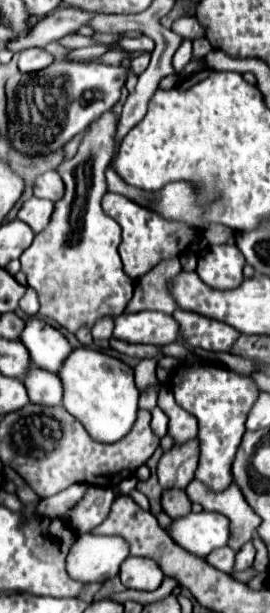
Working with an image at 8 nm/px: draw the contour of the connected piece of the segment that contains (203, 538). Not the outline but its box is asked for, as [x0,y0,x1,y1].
[171,512,229,556]

